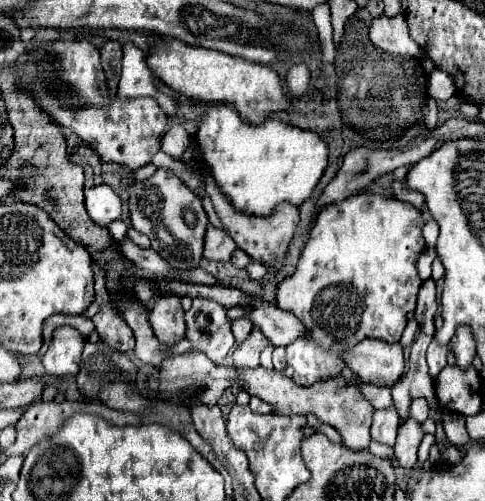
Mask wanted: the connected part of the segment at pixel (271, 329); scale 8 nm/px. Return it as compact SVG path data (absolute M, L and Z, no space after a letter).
M257 296L257 306L251 306L251 308L234 306L228 309L227 316L230 321L233 321L235 318L243 318L245 312L247 312L247 318L253 324L257 324L261 328L261 332L275 346L287 346L293 340L297 340L299 336L307 334L305 324L297 316L293 316L285 310L279 310L273 302L265 302L259 296Z

